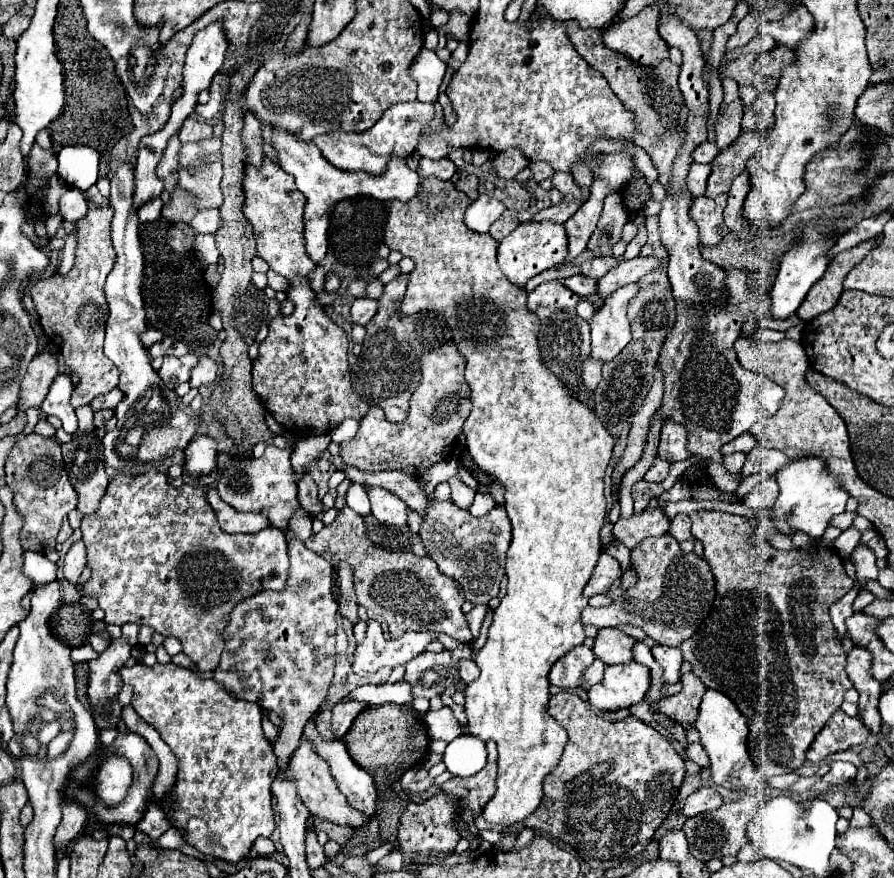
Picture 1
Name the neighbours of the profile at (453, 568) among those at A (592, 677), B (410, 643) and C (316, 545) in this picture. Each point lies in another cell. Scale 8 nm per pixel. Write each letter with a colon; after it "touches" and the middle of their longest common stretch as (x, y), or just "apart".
A: apart
B: apart
C: touches (447, 575)

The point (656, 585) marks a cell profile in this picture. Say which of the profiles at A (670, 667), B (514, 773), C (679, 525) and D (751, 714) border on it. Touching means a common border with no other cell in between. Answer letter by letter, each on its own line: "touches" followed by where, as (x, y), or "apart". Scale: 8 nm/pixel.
A: touches (667, 645)
B: touches (580, 615)
C: touches (674, 537)
D: touches (712, 602)

